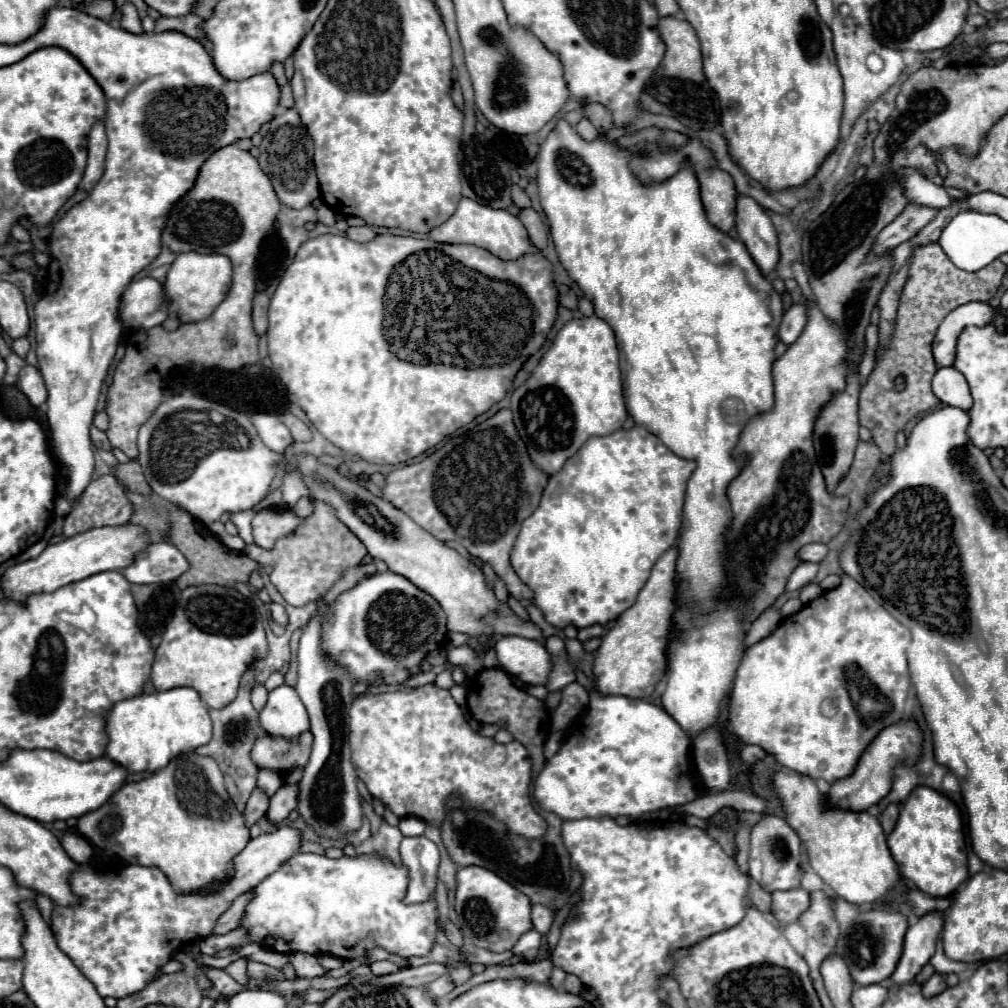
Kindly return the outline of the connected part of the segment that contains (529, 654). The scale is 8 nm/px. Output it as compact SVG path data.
M505 635L495 643L495 653L499 665L509 675L519 677L527 685L545 685L547 673L551 671L551 659L541 641Z

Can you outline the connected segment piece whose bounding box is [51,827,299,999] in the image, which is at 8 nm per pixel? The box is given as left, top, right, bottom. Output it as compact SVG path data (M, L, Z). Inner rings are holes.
M277 827L271 833L263 833L247 843L247 847L233 859L233 873L229 875L229 879L211 885L209 891L191 891L191 893L177 893L159 867L127 865L117 871L99 873L89 863L81 863L69 875L71 891L77 897L77 903L69 907L55 905L51 931L55 933L61 951L95 985L101 997L123 999L145 989L151 981L159 979L161 977L159 969L173 957L175 951L181 949L181 943L193 943L197 939L209 937L215 929L217 919L231 907L233 899L259 885L259 881L275 873L275 869L279 869L279 865L297 851L299 851L299 831L291 827Z

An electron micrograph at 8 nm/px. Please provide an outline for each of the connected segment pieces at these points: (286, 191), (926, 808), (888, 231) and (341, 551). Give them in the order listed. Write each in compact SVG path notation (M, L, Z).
M285 109L271 121L271 127L263 137L263 143L259 145L259 151L259 165L263 173L271 179L281 203L293 209L303 209L319 197L319 181L313 165L313 141L295 109Z
M915 787L909 795L909 799L901 805L901 815L897 819L895 829L887 837L887 845L891 849L891 855L899 867L899 873L903 879L913 883L919 891L931 895L931 897L949 897L967 877L967 853L965 853L965 839L963 839L963 825L957 807L939 791L931 787Z
M909 203L907 209L879 233L875 241L875 251L881 253L883 249L895 249L899 243L915 237L927 223L933 221L935 215L937 215L937 209L933 207Z
M315 501L315 511L305 523L291 535L277 541L275 549L265 551L257 545L247 545L245 553L249 557L263 557L265 565L271 565L271 583L283 595L283 599L293 607L303 607L317 601L329 593L329 589L343 577L351 567L357 567L365 555L365 545L335 517L335 511L321 501Z

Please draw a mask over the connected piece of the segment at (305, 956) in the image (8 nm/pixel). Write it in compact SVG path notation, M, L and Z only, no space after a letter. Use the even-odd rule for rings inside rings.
M291 953L289 961L295 967L297 977L303 977L303 979L315 979L315 977L321 977L327 973L327 969L319 965L317 957L309 955L309 953Z

